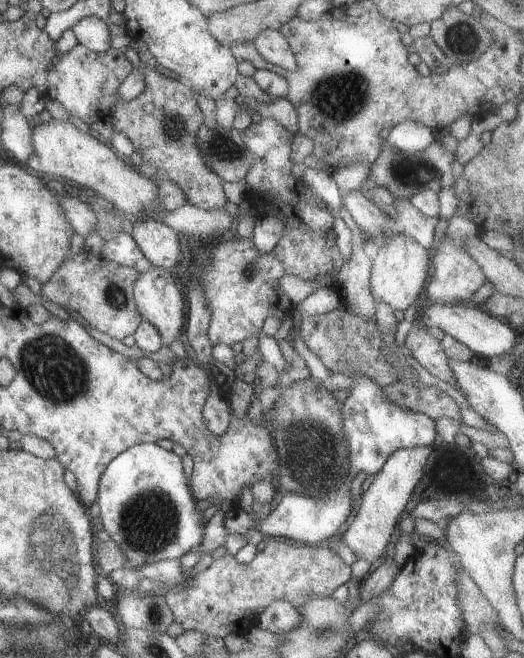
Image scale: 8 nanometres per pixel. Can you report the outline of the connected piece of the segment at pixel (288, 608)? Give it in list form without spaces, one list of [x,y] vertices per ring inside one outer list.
[[[282,600],[272,602],[257,618],[256,626],[262,628],[262,630],[268,630],[272,634],[292,632],[294,628],[298,628],[298,624],[302,620],[300,610],[297,610],[296,605],[282,602]]]

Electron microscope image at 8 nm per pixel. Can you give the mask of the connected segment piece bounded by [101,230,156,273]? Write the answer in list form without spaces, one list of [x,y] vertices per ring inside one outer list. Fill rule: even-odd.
[[[130,231],[118,232],[116,236],[109,237],[102,244],[101,256],[116,262],[116,264],[128,266],[138,272],[148,272],[150,268],[156,268],[146,256],[136,241],[132,238]]]

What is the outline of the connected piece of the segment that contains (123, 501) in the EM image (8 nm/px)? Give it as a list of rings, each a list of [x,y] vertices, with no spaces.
[[[156,443],[137,444],[117,454],[101,474],[96,502],[102,520],[100,528],[121,546],[132,570],[152,562],[180,559],[198,549],[204,540],[204,512],[196,508],[182,458]]]

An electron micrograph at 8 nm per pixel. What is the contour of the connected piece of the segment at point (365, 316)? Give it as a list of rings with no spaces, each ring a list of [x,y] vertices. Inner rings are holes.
[[[355,239],[348,262],[338,269],[337,280],[352,314],[362,320],[375,320],[377,302],[370,290],[373,261],[366,255],[364,246],[362,240]]]

